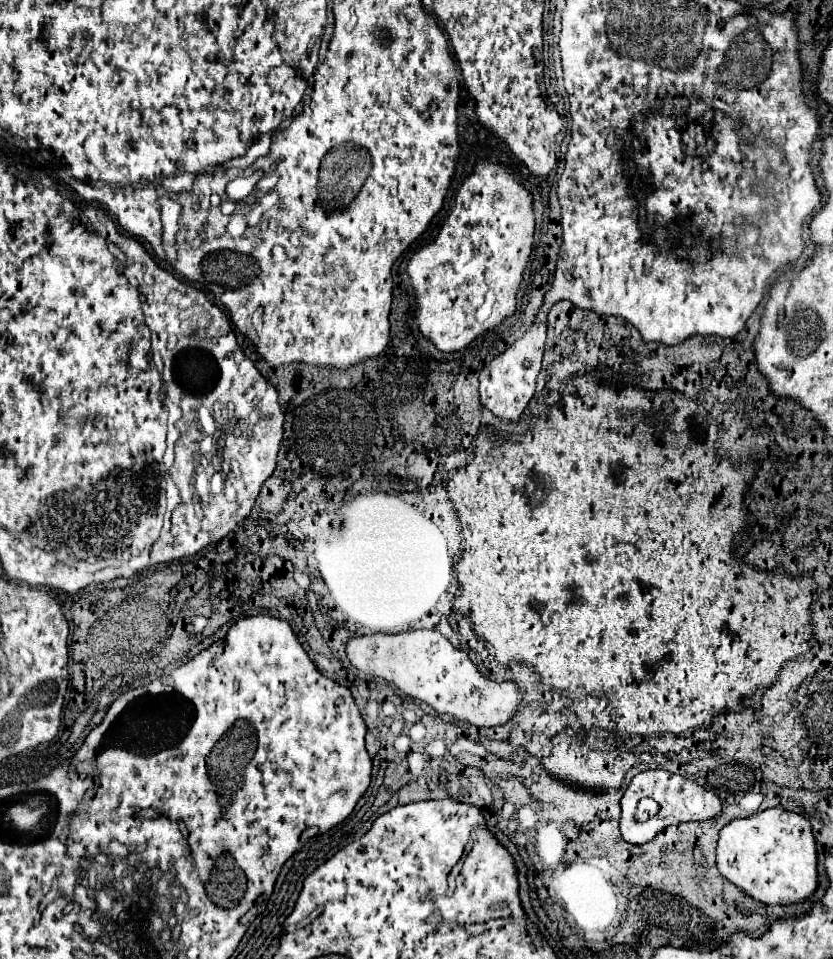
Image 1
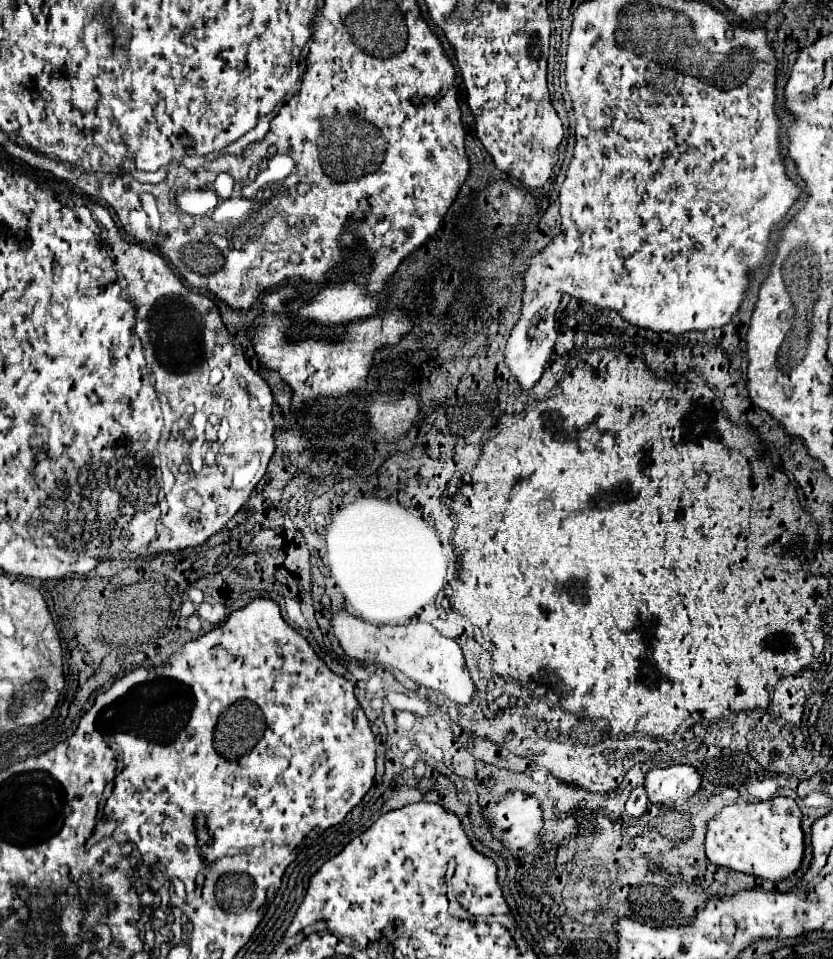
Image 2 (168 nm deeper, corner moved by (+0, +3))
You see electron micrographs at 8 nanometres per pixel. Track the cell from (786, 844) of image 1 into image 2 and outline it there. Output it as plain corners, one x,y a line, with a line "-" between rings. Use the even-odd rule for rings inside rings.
773,797
769,801
725,805
707,823
705,855
711,863
769,881
779,881
797,871
803,859
801,811
789,797

